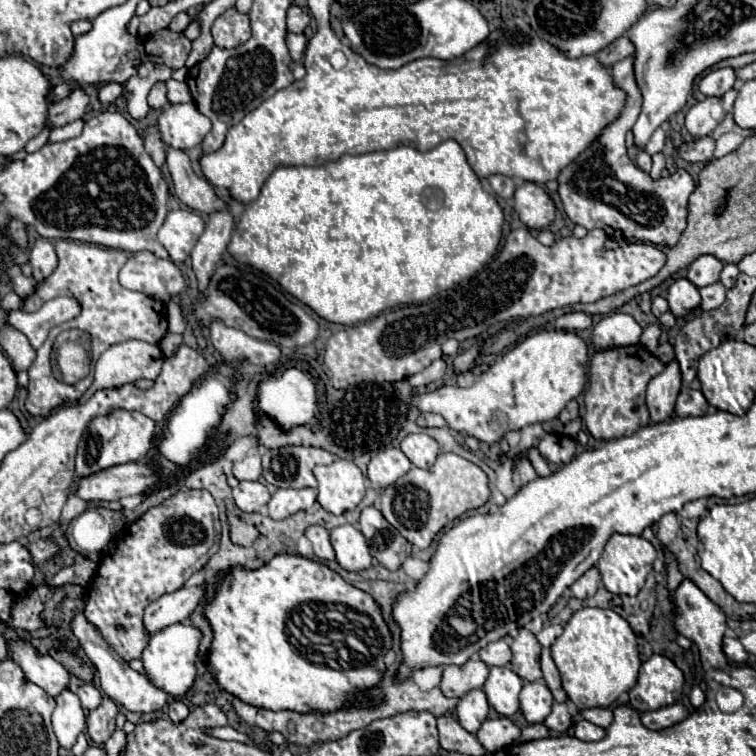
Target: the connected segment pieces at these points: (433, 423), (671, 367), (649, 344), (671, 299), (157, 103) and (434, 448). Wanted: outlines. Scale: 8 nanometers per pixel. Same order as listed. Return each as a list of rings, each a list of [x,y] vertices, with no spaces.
[[[421,413],[419,419],[417,419],[417,423],[421,427],[445,427],[447,425],[445,419],[441,415],[435,415],[435,413]]]
[[[671,361],[665,365],[663,373],[651,379],[647,387],[647,407],[653,423],[671,417],[679,391],[681,391],[681,369],[677,361]]]
[[[649,325],[649,327],[643,331],[639,345],[643,345],[649,353],[655,353],[657,347],[659,347],[659,343],[657,343],[659,335],[661,335],[661,329],[659,329],[657,325]]]
[[[677,279],[669,287],[667,303],[669,303],[669,309],[675,317],[685,317],[701,305],[701,295],[699,295],[699,289],[691,281]]]
[[[163,81],[155,83],[153,89],[149,91],[149,105],[151,109],[163,109],[169,105],[169,99],[167,99],[167,87]]]
[[[417,433],[417,435],[407,435],[401,441],[401,451],[407,455],[407,459],[415,467],[429,469],[439,455],[439,445],[433,437],[425,435],[425,433]]]

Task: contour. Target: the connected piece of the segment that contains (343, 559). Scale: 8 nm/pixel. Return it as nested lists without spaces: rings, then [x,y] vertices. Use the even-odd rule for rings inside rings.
[[[341,525],[331,531],[331,545],[337,563],[347,571],[363,571],[371,567],[371,555],[363,533],[355,525]]]

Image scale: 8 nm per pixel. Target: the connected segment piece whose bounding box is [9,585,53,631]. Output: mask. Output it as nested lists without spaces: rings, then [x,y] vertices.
[[[39,585],[27,597],[19,599],[19,603],[15,603],[15,607],[11,609],[9,625],[15,627],[15,629],[25,629],[25,631],[41,629],[43,621],[39,619],[39,613],[43,611],[43,599],[51,591],[53,589],[47,587],[47,585]]]

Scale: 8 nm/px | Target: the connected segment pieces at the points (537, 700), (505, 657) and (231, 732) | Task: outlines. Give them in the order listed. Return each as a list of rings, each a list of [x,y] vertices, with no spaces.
[[[543,679],[533,681],[533,683],[527,681],[519,693],[519,701],[521,701],[521,711],[525,719],[529,723],[541,723],[551,713],[553,695],[547,689]]]
[[[499,639],[499,641],[493,641],[487,647],[483,647],[479,651],[479,659],[487,667],[507,667],[511,663],[511,649],[503,639]]]
[[[228,725],[220,728],[208,728],[205,730],[205,732],[211,736],[222,740],[239,741],[243,743],[246,743],[248,740],[247,735],[238,732],[237,730],[233,729]]]

